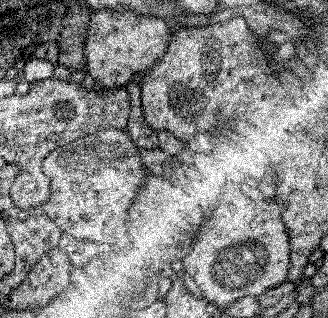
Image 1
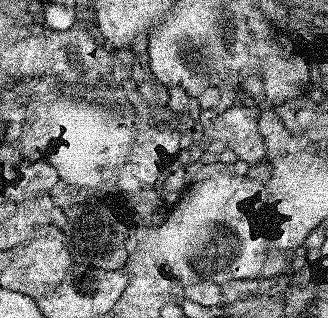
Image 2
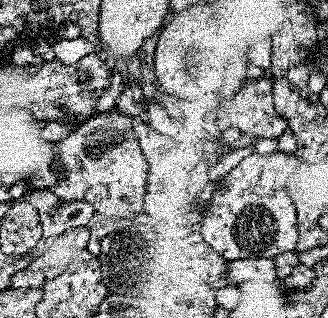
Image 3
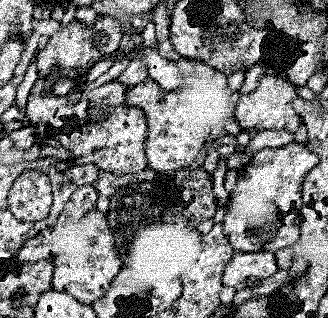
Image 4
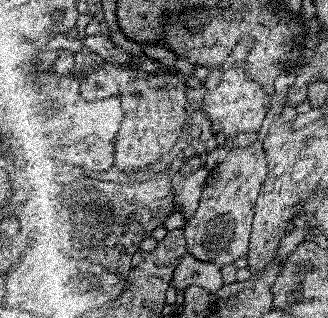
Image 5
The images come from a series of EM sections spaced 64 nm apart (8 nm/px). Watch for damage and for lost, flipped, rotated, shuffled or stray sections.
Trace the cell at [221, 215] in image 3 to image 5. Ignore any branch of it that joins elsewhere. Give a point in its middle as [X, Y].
[225, 218]

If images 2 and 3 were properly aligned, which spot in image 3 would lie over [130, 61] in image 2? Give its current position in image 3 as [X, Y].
[141, 79]

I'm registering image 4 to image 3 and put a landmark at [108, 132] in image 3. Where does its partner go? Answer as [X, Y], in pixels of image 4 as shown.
[115, 99]

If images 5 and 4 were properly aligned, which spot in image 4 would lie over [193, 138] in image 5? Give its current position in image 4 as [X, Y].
[221, 135]

